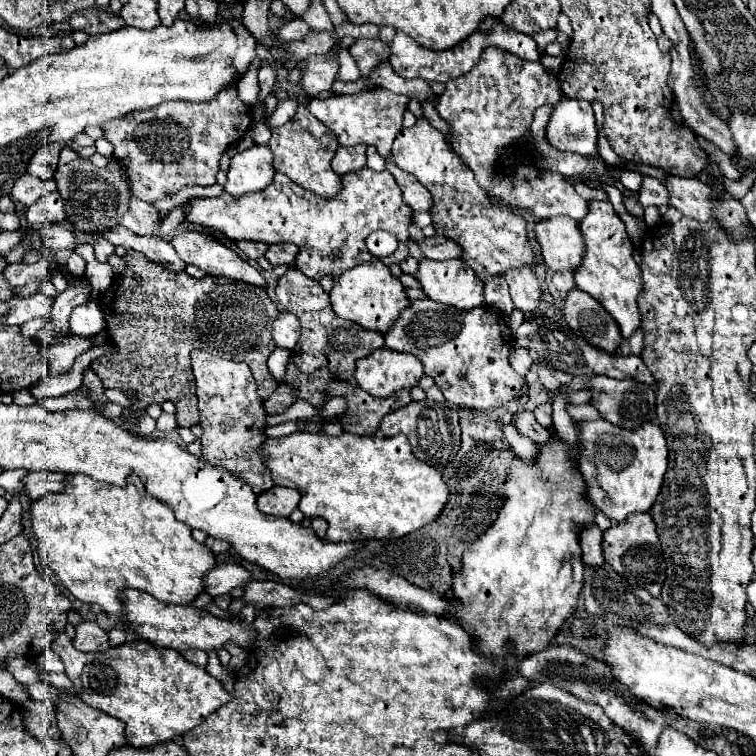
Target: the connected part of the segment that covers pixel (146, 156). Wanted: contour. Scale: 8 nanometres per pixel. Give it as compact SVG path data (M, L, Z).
M238 72L237 81L231 84L229 88L224 89L221 92L219 92L219 94L217 94L217 98L214 98L210 102L196 104L196 103L191 103L191 102L183 101L183 100L166 101L160 104L159 106L154 107L150 110L152 114L151 121L154 121L154 122L137 122L137 120L135 120L135 118L133 118L131 114L127 114L127 116L123 116L121 120L115 120L115 122L107 122L107 124L105 124L105 128L103 128L103 130L105 130L105 138L107 138L107 140L109 140L109 142L111 142L113 146L115 146L115 152L113 152L113 154L115 154L115 158L117 158L117 160L119 160L119 162L121 162L121 164L123 164L123 166L127 168L127 174L129 174L129 178L131 178L131 194L133 194L133 196L137 196L139 200L145 200L145 202L151 202L151 204L153 204L155 200L165 200L165 198L167 198L167 194L175 194L175 192L179 192L179 190L181 190L183 186L195 186L195 184L199 184L199 186L211 186L211 184L215 184L215 176L217 176L217 172L219 172L219 158L221 158L221 154L223 154L225 150L229 150L229 146L233 146L233 144L235 144L237 140L241 140L241 138L243 138L243 136L245 136L245 134L249 132L249 126L251 126L251 122L253 122L253 116L251 116L251 108L249 108L247 104L243 104L243 102L239 100L239 96L237 93L237 82L243 77L245 73L246 72Z

